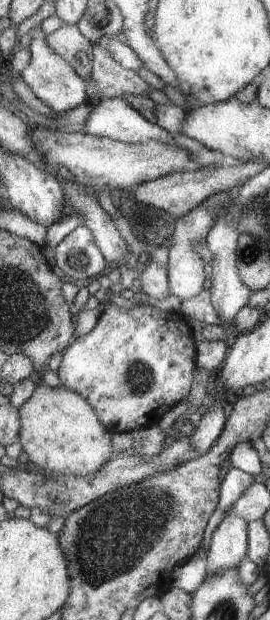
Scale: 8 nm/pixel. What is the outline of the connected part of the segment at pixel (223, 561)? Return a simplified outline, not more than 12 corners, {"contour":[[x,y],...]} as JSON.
{"contour":[[225,516],[212,533],[206,578],[240,567],[249,521]]}

